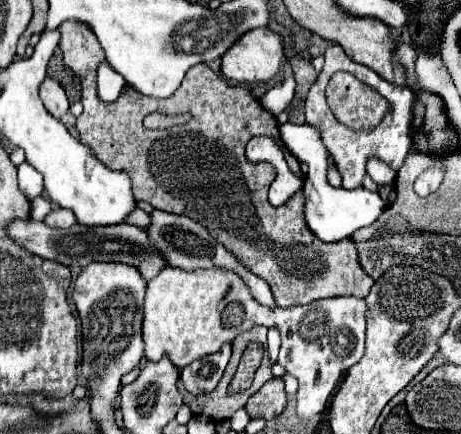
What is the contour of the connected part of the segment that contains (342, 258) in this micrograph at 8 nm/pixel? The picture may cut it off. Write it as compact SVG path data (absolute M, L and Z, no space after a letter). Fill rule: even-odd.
M65 21L59 25L59 49L63 51L63 63L81 79L81 103L83 113L77 119L77 131L81 143L89 145L97 159L113 171L125 171L131 177L133 193L137 201L147 201L155 209L185 215L189 219L199 221L205 225L205 229L251 273L265 279L273 291L273 297L279 307L291 307L291 305L305 305L317 299L325 297L339 297L339 295L353 295L353 297L367 297L369 289L373 287L373 279L363 273L363 267L359 265L357 247L351 239L325 243L319 241L315 235L311 235L311 229L307 229L305 217L303 217L303 189L297 191L285 205L273 207L267 201L267 189L275 179L275 169L269 163L251 163L245 157L245 145L255 135L267 135L271 137L281 151L285 153L285 161L289 169L305 179L305 175L299 169L299 161L285 149L281 137L279 137L279 123L277 119L261 107L261 103L251 97L251 93L243 87L229 85L223 77L213 73L207 65L195 65L187 71L181 87L167 99L147 97L135 91L133 87L125 87L117 101L107 103L99 99L97 95L97 67L101 65L101 45L93 31L77 21ZM151 111L159 111L163 115L181 115L191 113L191 121L179 127L163 129L163 131L147 131L143 127L143 117Z

